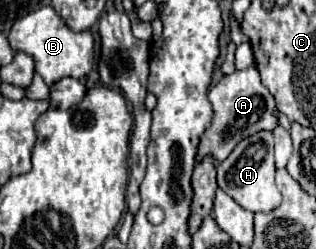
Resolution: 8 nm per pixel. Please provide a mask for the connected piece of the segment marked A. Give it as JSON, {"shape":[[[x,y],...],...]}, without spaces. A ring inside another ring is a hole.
{"shape":[[[252,66],[248,70],[236,70],[230,76],[224,76],[216,86],[212,86],[208,90],[208,100],[214,108],[214,116],[212,116],[212,124],[208,130],[204,130],[202,138],[200,138],[200,146],[198,146],[198,154],[196,160],[200,162],[200,158],[204,158],[204,154],[212,154],[212,158],[216,158],[216,166],[228,158],[228,154],[236,148],[236,144],[260,130],[274,130],[276,128],[276,118],[274,118],[274,98],[272,94],[268,94],[268,88],[262,86],[258,70]]]}

